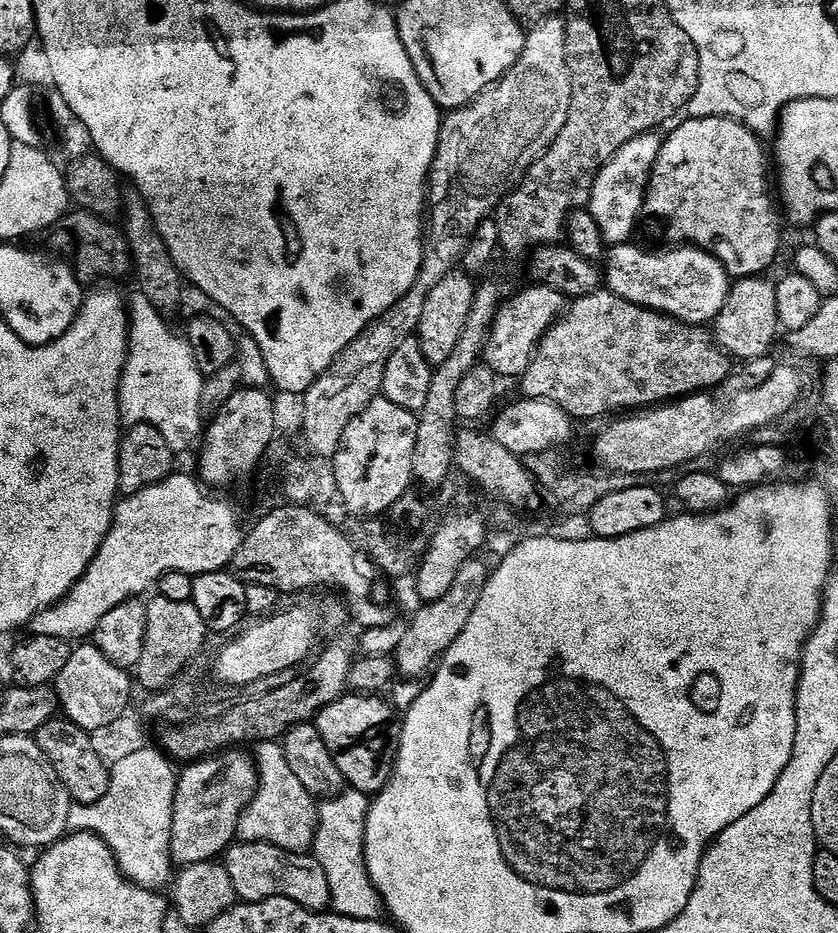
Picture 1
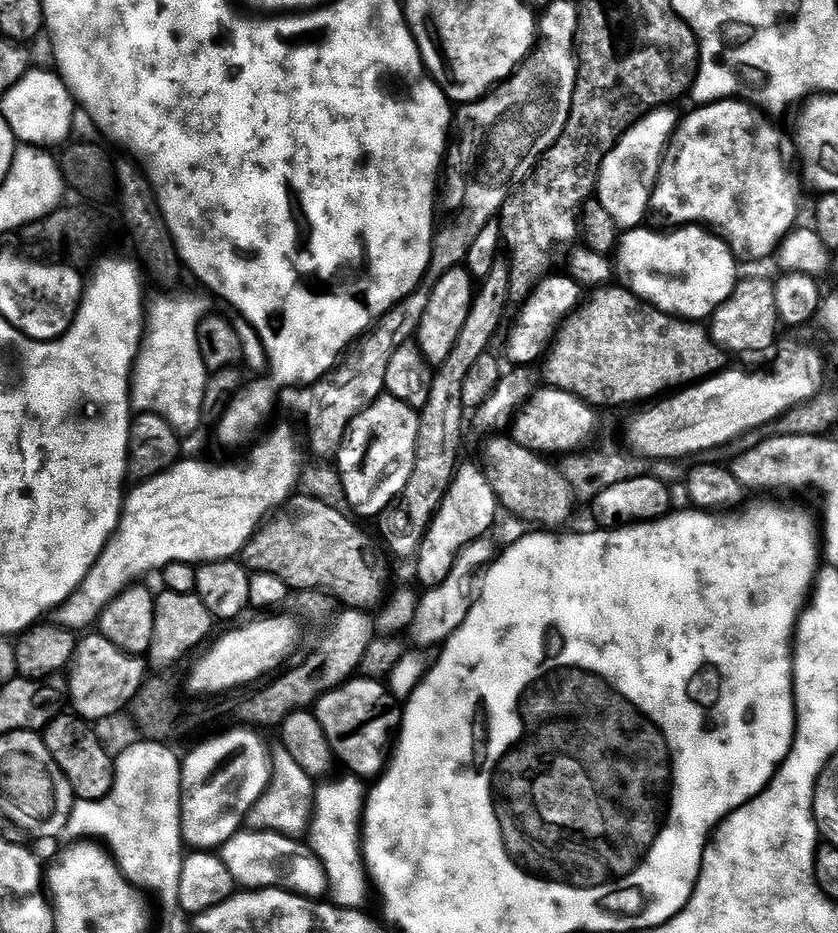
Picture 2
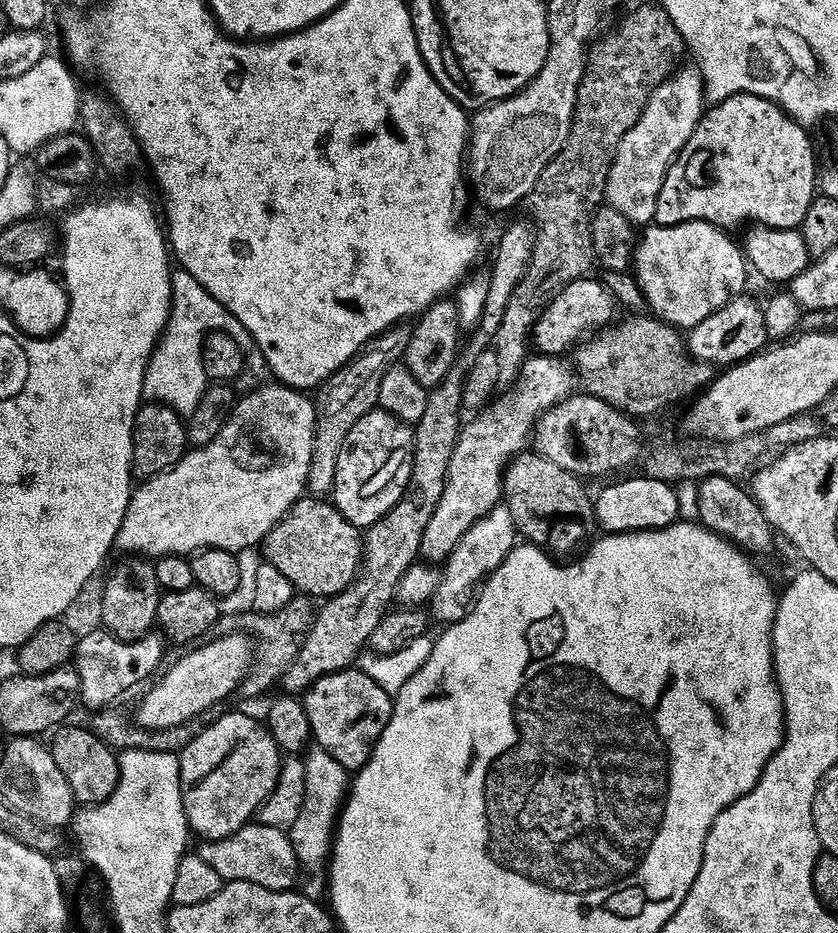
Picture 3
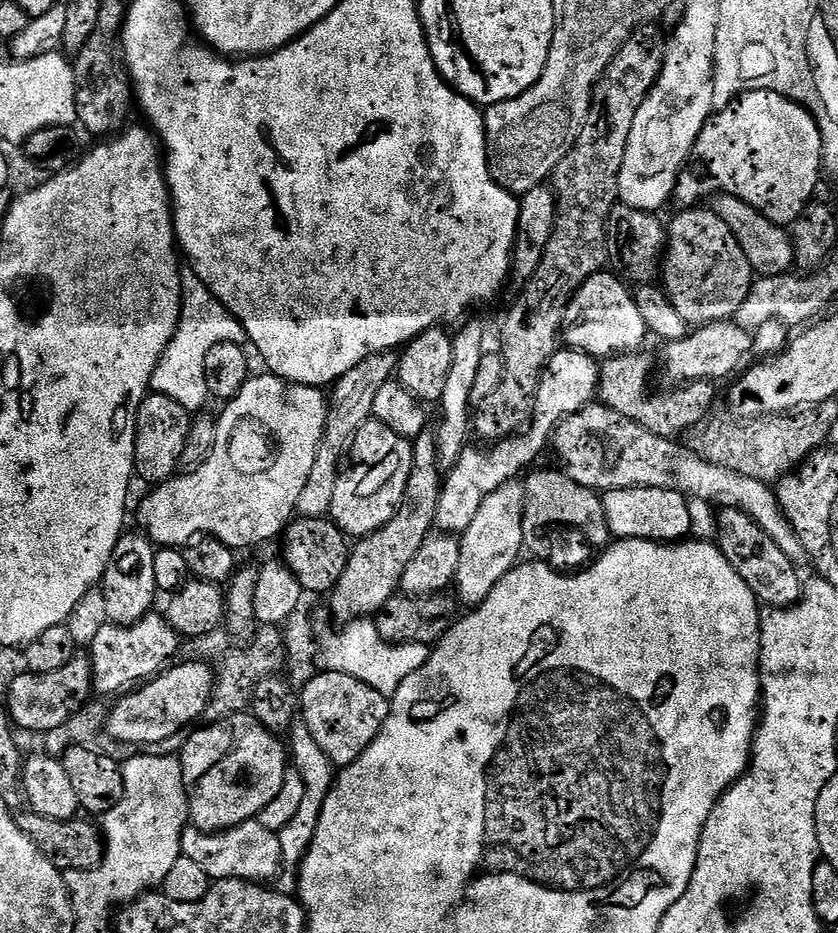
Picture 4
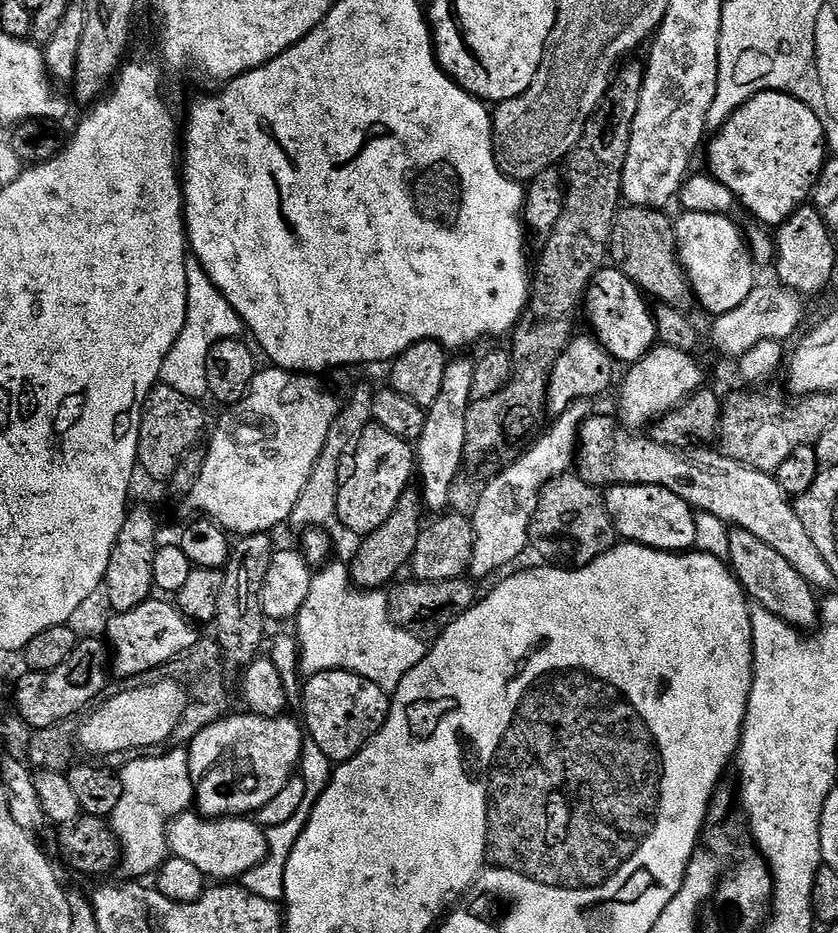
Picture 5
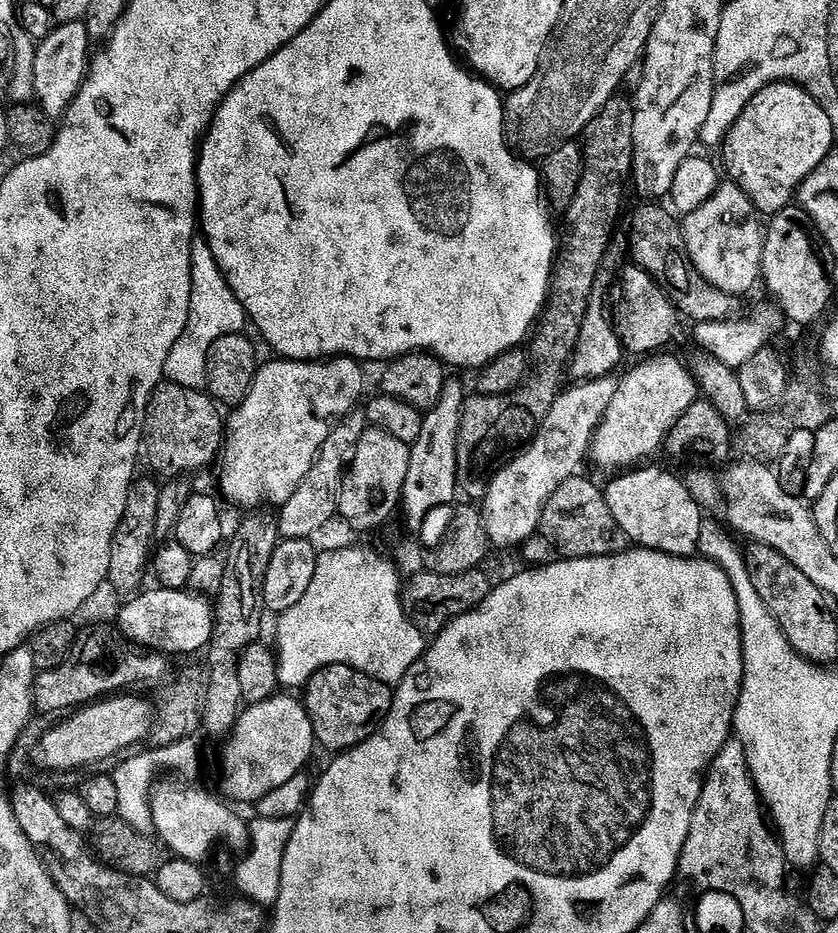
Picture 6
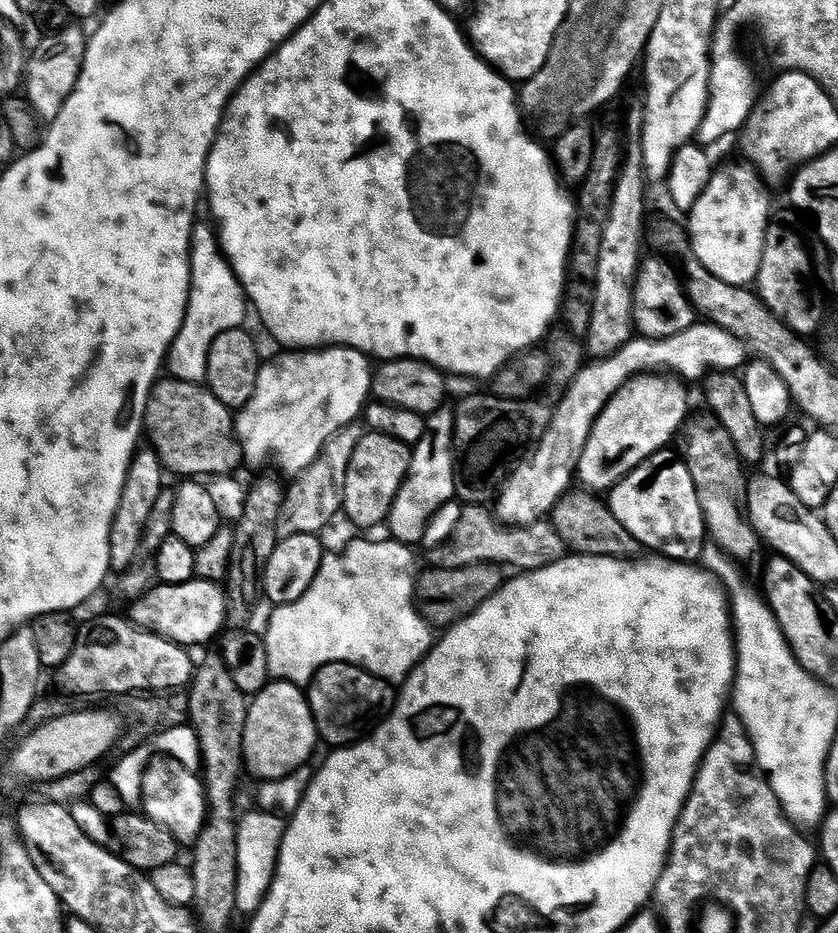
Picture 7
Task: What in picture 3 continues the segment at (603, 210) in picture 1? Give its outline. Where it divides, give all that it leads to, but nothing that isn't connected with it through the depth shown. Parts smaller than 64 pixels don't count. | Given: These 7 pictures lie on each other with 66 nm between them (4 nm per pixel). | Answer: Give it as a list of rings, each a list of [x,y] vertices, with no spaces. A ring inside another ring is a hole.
[[[681,67],[649,98],[642,118],[619,144],[605,188],[605,203],[636,226],[655,221],[657,201],[668,170],[693,132],[705,110],[704,78],[697,67]]]

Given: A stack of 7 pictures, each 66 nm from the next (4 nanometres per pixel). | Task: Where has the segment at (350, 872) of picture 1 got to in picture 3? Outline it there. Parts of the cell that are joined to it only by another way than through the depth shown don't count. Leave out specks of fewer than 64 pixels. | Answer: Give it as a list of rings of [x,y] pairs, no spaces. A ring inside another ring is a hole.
[[[319,746],[309,747],[303,762],[306,770],[306,798],[302,814],[298,814],[294,826],[288,830],[288,839],[299,863],[306,866],[310,862],[318,861],[320,856],[329,855],[330,845],[334,840],[334,829],[350,791],[350,773],[339,765],[328,751]]]

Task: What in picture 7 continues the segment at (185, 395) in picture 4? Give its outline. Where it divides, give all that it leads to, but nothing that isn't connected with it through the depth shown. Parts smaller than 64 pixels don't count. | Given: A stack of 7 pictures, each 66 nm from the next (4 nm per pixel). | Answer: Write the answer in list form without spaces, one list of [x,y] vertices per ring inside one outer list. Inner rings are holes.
[[[204,222],[197,223],[192,229],[192,269],[190,270],[190,298],[182,330],[174,338],[168,349],[166,372],[171,379],[204,384],[208,379],[208,355],[210,346],[218,334],[226,330],[244,328],[244,315],[250,312],[250,305],[244,295],[244,288],[236,281],[232,267],[224,259],[220,250],[218,236]]]

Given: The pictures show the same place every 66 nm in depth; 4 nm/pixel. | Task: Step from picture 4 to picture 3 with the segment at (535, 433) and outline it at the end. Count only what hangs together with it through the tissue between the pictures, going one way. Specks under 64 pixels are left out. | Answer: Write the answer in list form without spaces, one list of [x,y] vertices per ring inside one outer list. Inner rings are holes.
[[[543,354],[525,360],[520,377],[505,391],[508,393],[493,399],[469,424],[467,421],[461,427],[454,458],[450,458],[448,485],[442,494],[442,502],[438,502],[434,518],[430,518],[426,534],[422,534],[420,555],[427,563],[443,565],[462,538],[466,538],[468,531],[477,527],[481,518],[501,503],[504,473],[509,464],[517,456],[525,455],[527,448],[524,447],[527,444],[529,447],[538,421],[556,404],[573,395],[574,372],[564,362],[563,359]]]

